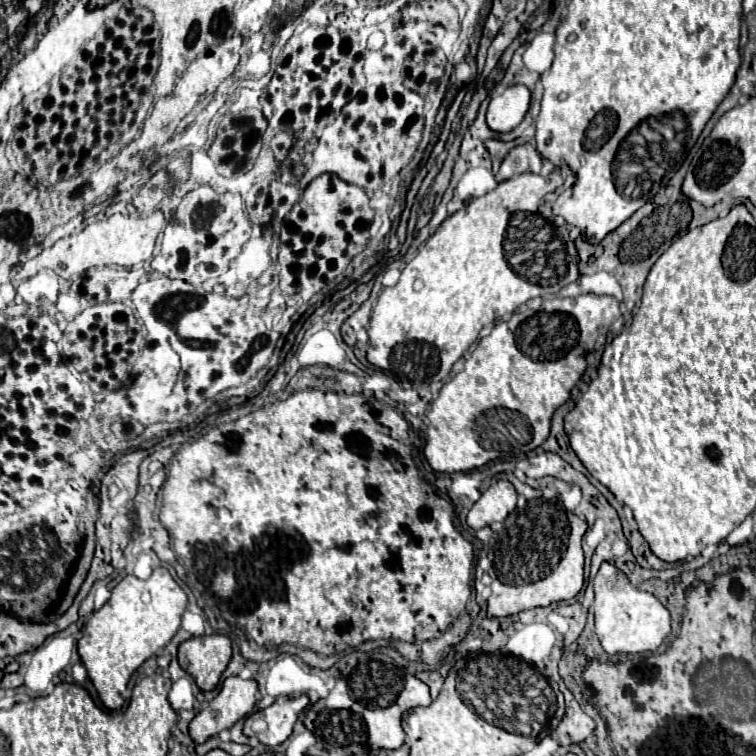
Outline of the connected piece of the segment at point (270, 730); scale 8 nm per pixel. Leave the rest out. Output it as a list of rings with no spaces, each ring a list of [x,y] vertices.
[[[300,695],[296,699],[278,697],[270,707],[248,715],[244,721],[244,735],[256,737],[268,747],[276,747],[290,737],[298,715],[308,707],[308,703],[308,695]]]

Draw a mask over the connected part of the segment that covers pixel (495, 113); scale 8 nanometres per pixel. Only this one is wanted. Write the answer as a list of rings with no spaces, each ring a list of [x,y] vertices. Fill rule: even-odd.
[[[512,85],[510,89],[504,89],[490,97],[486,121],[492,131],[510,131],[520,125],[524,119],[531,100],[530,90],[522,85]]]

